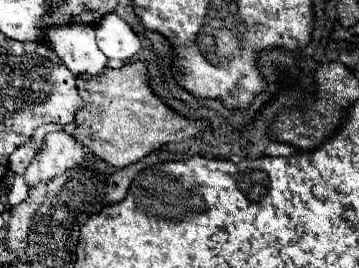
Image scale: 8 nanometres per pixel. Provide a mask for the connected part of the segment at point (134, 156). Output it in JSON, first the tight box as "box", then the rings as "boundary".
{"box":[72,62,206,168],"boundary":[[[132,62],[120,68],[106,68],[96,76],[76,78],[76,88],[84,100],[84,108],[76,114],[76,130],[72,136],[114,168],[130,166],[152,150],[170,142],[194,138],[206,128],[204,122],[192,122],[172,112],[148,86],[146,72],[144,62]]]}

